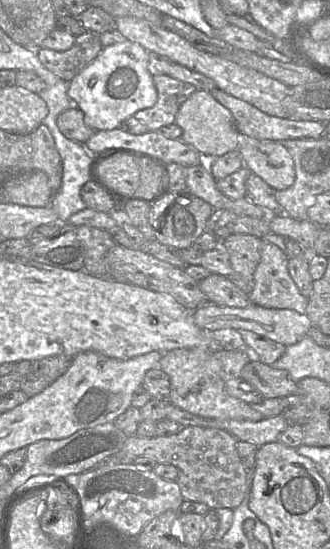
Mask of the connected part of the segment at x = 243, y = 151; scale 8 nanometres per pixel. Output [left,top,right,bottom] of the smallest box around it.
[238,136,295,190]

